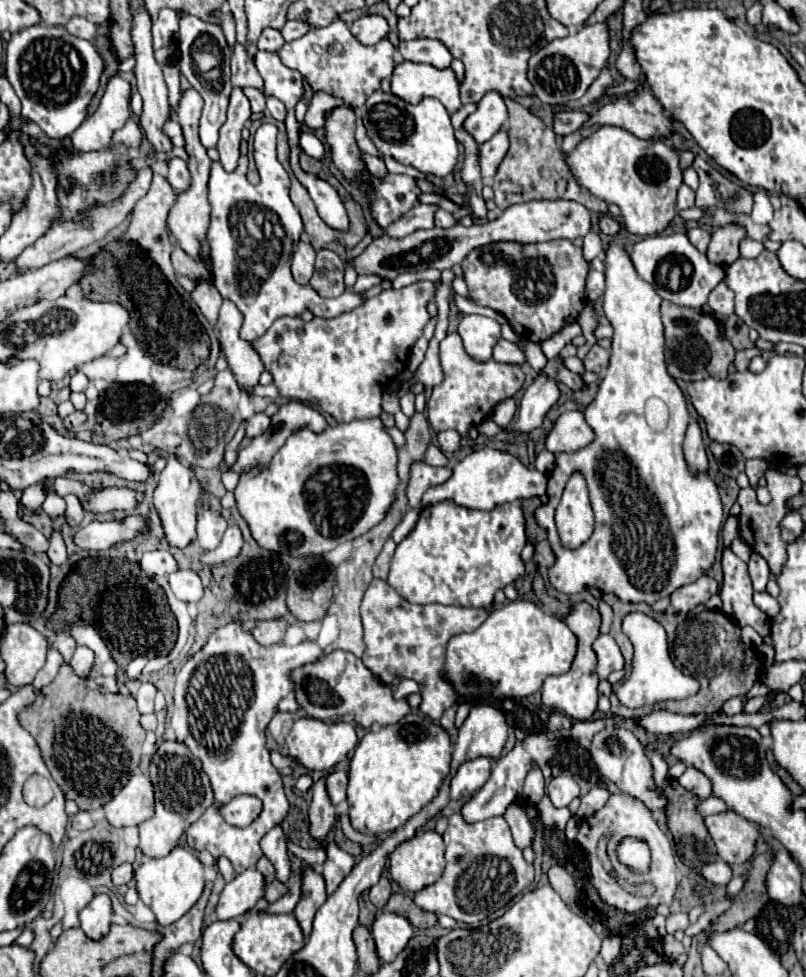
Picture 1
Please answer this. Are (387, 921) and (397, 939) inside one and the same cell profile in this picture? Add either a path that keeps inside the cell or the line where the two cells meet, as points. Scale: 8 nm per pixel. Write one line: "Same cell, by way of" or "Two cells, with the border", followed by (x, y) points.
Same cell, by way of (393, 930)

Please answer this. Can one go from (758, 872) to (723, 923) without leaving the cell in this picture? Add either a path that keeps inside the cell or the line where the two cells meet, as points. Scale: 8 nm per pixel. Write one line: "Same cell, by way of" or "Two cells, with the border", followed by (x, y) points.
Same cell, by way of (747, 899)

